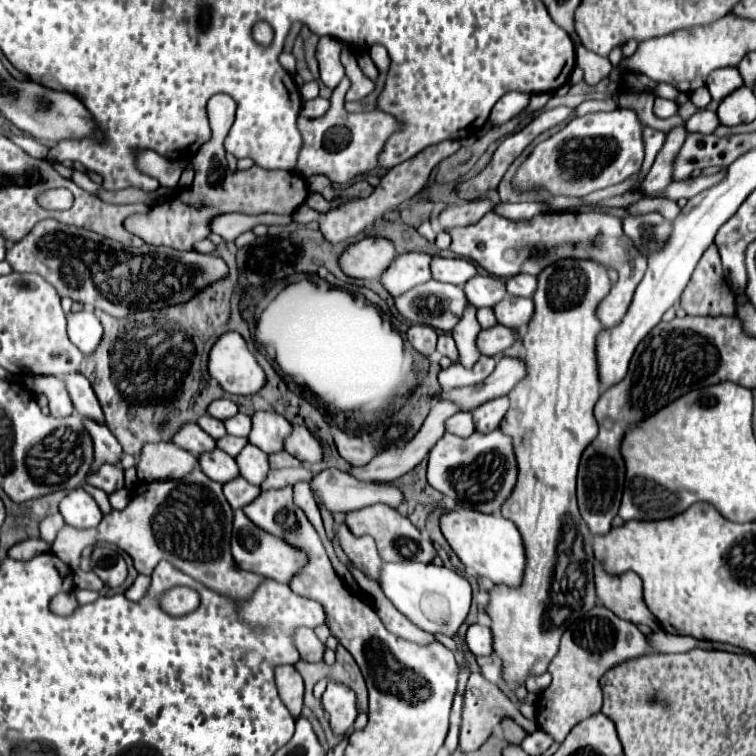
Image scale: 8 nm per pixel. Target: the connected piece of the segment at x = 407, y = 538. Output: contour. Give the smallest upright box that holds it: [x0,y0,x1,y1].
[345,504,437,564]

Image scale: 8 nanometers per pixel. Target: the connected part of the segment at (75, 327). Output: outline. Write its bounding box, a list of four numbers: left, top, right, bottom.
[67,310,103,354]

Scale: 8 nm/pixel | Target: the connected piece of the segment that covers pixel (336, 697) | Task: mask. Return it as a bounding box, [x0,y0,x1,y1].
[323,682,357,734]

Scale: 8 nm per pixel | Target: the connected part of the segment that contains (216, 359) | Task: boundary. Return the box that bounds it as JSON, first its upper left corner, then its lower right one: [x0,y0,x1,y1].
[209,332,267,394]

